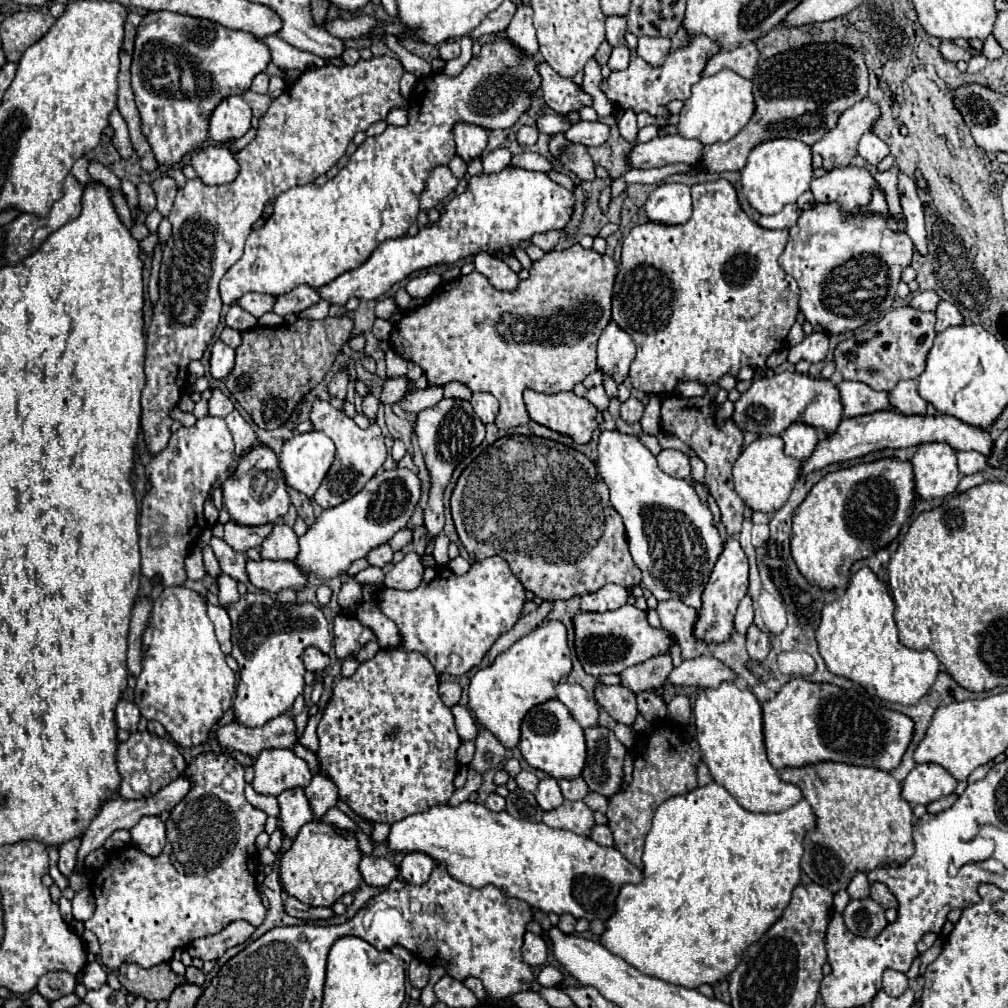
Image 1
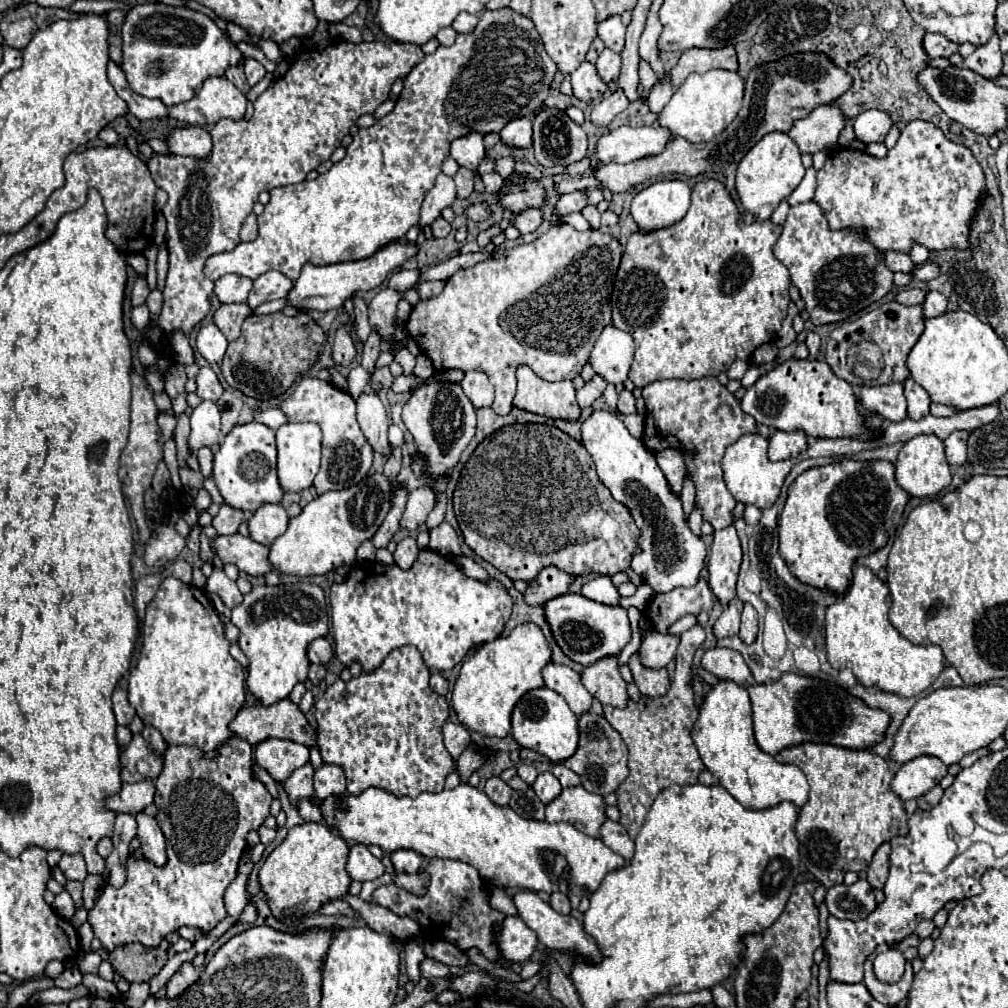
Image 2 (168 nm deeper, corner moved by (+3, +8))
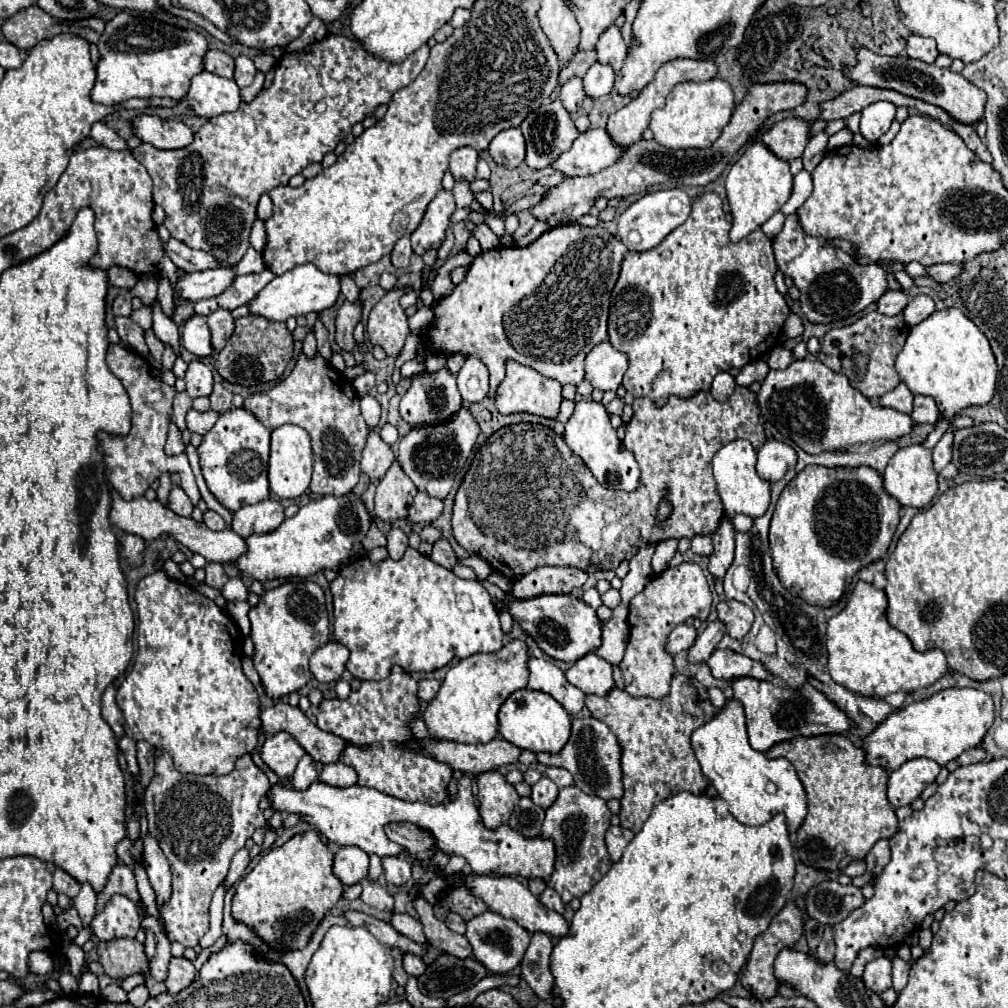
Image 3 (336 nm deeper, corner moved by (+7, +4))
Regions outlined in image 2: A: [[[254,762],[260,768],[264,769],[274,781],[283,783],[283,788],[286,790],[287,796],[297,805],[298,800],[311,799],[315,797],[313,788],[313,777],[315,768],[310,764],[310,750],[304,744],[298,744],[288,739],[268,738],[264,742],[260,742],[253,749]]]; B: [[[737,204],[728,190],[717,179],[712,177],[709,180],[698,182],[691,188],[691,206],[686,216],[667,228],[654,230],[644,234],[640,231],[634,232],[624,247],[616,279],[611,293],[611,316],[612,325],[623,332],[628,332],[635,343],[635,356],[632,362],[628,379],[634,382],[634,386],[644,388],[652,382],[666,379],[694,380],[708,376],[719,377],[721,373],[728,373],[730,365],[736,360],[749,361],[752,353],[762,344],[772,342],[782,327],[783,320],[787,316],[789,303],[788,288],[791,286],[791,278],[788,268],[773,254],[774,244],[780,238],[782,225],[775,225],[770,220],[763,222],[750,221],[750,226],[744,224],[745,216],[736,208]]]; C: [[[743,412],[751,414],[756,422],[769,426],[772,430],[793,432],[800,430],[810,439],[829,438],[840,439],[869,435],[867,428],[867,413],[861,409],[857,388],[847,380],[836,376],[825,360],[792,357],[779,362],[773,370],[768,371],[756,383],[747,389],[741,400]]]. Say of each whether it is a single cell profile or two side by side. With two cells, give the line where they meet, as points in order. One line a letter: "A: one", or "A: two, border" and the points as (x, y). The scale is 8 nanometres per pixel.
A: two, border (308, 762), (297, 767), (282, 782)
B: one
C: one

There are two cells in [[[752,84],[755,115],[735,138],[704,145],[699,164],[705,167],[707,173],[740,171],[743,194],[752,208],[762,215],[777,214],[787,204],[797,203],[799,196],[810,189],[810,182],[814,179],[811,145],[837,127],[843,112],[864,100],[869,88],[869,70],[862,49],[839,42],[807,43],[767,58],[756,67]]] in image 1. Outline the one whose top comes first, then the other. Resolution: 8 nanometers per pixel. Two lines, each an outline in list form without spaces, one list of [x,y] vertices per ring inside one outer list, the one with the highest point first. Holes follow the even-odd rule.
[[[839,42],[807,43],[807,45],[767,58],[759,67],[756,67],[752,84],[755,115],[735,138],[727,142],[704,145],[703,158],[699,164],[705,167],[707,173],[741,171],[747,163],[749,151],[766,140],[791,138],[801,140],[809,146],[819,142],[830,130],[837,127],[843,112],[859,103],[860,100],[864,100],[869,88],[869,70],[862,49],[855,49]]]
[[[791,138],[766,140],[749,151],[747,163],[740,171],[743,194],[753,209],[762,215],[777,214],[790,203],[797,203],[799,196],[810,189],[814,179],[811,146]]]

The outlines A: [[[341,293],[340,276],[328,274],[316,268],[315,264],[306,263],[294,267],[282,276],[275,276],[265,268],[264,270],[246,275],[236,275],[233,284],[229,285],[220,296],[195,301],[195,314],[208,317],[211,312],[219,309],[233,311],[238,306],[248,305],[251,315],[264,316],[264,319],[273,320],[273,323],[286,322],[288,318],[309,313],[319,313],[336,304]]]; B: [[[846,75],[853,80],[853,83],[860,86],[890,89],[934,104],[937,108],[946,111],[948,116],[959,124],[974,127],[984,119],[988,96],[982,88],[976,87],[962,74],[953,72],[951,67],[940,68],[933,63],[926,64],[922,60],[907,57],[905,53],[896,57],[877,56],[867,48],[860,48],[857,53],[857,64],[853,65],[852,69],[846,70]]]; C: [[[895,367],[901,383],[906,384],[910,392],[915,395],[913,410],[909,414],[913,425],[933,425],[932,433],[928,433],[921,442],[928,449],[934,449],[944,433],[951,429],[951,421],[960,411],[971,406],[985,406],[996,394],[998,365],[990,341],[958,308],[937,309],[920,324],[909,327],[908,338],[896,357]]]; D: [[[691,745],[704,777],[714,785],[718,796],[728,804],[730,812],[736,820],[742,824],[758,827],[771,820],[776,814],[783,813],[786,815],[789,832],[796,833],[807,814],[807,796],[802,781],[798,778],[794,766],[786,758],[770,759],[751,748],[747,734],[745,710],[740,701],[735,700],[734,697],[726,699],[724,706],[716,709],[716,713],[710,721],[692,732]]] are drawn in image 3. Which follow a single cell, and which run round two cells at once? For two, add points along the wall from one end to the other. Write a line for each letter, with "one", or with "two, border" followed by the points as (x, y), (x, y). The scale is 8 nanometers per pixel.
A: two, border (275, 276), (260, 290), (248, 304)
B: one
C: two, border (915, 395), (928, 395), (937, 405), (938, 419), (934, 425)
D: one

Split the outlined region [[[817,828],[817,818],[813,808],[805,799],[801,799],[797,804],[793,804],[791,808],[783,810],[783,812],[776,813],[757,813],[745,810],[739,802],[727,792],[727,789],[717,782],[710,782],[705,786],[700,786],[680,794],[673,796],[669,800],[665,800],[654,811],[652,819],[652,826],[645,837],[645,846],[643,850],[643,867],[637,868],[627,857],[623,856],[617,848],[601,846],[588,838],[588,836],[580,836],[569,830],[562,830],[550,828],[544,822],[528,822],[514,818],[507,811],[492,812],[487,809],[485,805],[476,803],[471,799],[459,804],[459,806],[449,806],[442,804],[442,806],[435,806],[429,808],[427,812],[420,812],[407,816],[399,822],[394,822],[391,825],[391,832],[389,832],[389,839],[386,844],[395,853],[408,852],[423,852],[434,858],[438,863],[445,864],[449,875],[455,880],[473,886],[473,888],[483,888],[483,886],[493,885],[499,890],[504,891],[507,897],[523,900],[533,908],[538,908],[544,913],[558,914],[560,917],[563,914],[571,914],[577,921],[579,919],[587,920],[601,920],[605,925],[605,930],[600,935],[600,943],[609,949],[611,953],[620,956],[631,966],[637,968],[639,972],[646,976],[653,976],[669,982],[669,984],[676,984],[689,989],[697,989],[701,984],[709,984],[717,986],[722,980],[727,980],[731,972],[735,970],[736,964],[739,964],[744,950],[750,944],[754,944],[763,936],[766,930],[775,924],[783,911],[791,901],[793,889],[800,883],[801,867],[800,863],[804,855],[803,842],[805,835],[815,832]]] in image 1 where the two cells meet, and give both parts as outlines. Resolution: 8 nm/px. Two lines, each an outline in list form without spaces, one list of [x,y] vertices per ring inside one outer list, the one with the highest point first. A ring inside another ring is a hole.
[[[710,782],[705,786],[700,786],[680,794],[673,796],[669,800],[665,800],[654,811],[652,819],[652,826],[645,837],[645,846],[643,850],[643,867],[642,872],[645,880],[640,884],[625,884],[619,891],[619,897],[616,902],[615,915],[607,920],[605,930],[600,935],[600,943],[609,949],[611,953],[620,956],[631,966],[637,968],[639,972],[646,976],[653,976],[669,982],[669,984],[676,984],[689,989],[697,989],[701,984],[709,984],[717,986],[722,980],[727,980],[731,972],[735,970],[736,964],[739,964],[744,950],[750,944],[754,944],[763,936],[766,930],[775,924],[783,911],[791,901],[793,889],[800,883],[801,867],[800,863],[804,855],[803,842],[805,835],[815,832],[817,828],[817,818],[813,808],[805,799],[801,799],[797,804],[793,804],[791,808],[783,810],[783,812],[776,813],[757,813],[745,810],[739,802],[727,792],[727,789],[717,782]]]
[[[471,799],[459,806],[435,806],[427,812],[407,816],[391,825],[386,844],[395,853],[423,852],[438,863],[445,864],[455,880],[473,886],[493,885],[504,891],[507,897],[523,900],[544,913],[571,914],[579,919],[601,920],[606,923],[615,915],[619,891],[625,884],[640,884],[645,880],[642,869],[637,868],[617,848],[601,846],[588,838],[569,830],[550,828],[544,822],[528,822],[514,818],[507,811],[492,812],[485,805]]]

